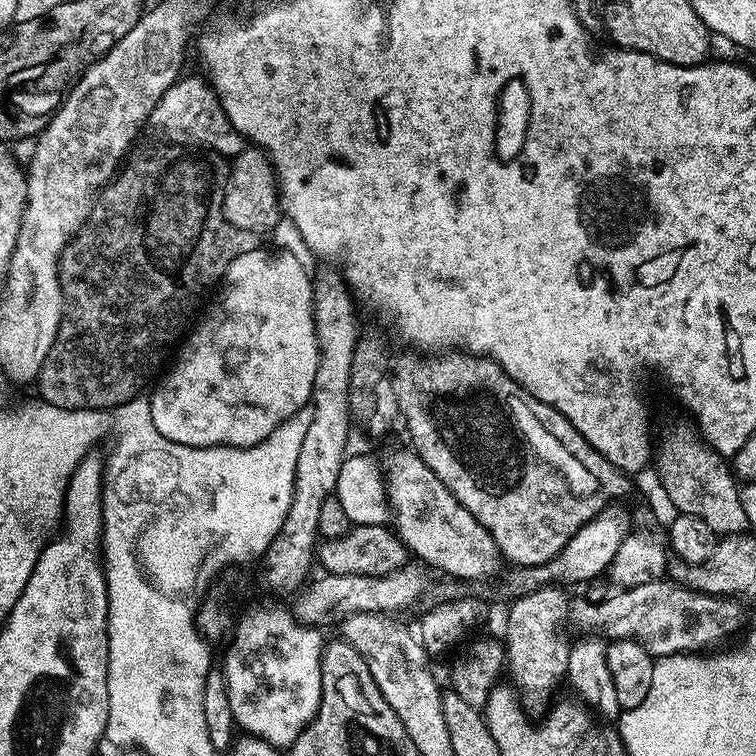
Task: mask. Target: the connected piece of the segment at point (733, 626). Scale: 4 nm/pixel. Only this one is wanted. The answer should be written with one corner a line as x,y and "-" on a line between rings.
668,578
625,588
615,594
617,596
601,604
591,604
588,600
576,604
575,601
574,624
576,620
578,627
585,628
585,633
603,634
609,641
636,639
654,658
679,652
704,654
719,649
716,648
719,644
726,643
736,631
741,631
740,623
744,620
739,599
696,592

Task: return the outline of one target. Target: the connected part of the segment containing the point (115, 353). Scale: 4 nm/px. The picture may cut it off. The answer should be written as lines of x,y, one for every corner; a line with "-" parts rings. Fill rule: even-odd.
154,147
146,152
144,157
136,156
132,161
129,159
119,169
115,179
99,189
92,207
88,209
88,219
68,241
60,256
60,289
64,299
64,313
60,315
54,346
50,346
50,354
46,354
46,362
42,362
38,377
39,399
45,404
53,404
66,410
111,410
137,399
143,393
140,391
153,383
152,368
158,367
168,355
168,359
173,355
172,340
176,340
176,332
184,328
184,320
188,320
188,312
192,312
196,296
200,296
200,292
204,292
204,288
208,288
208,284
216,280
212,272
220,272
220,268
224,268
224,264
228,264
228,260
232,260
236,252
252,248
252,240
245,240
244,235
225,216
216,216
216,208
208,208
208,200
212,200
212,188
208,188
208,172
204,172
204,168
200,168
200,164
192,160
192,156
180,156
180,152
157,152

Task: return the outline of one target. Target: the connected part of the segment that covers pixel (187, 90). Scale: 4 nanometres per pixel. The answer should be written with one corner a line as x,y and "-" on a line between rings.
199,75
181,77
167,88
149,116
149,125
155,127
167,141
172,140
200,140
225,150
240,148
243,141
240,133
232,130
225,112
221,108
216,92
208,82

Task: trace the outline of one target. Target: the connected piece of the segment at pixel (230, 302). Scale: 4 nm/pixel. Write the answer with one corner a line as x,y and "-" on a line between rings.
264,246
253,250
230,266
228,288
222,289
220,300
212,304
212,312
205,314
200,329
180,344
172,372
151,389
148,413
162,438
195,448
249,448
266,439
286,418
311,401
320,357
312,313
314,284
308,281
308,272
294,253
267,250

